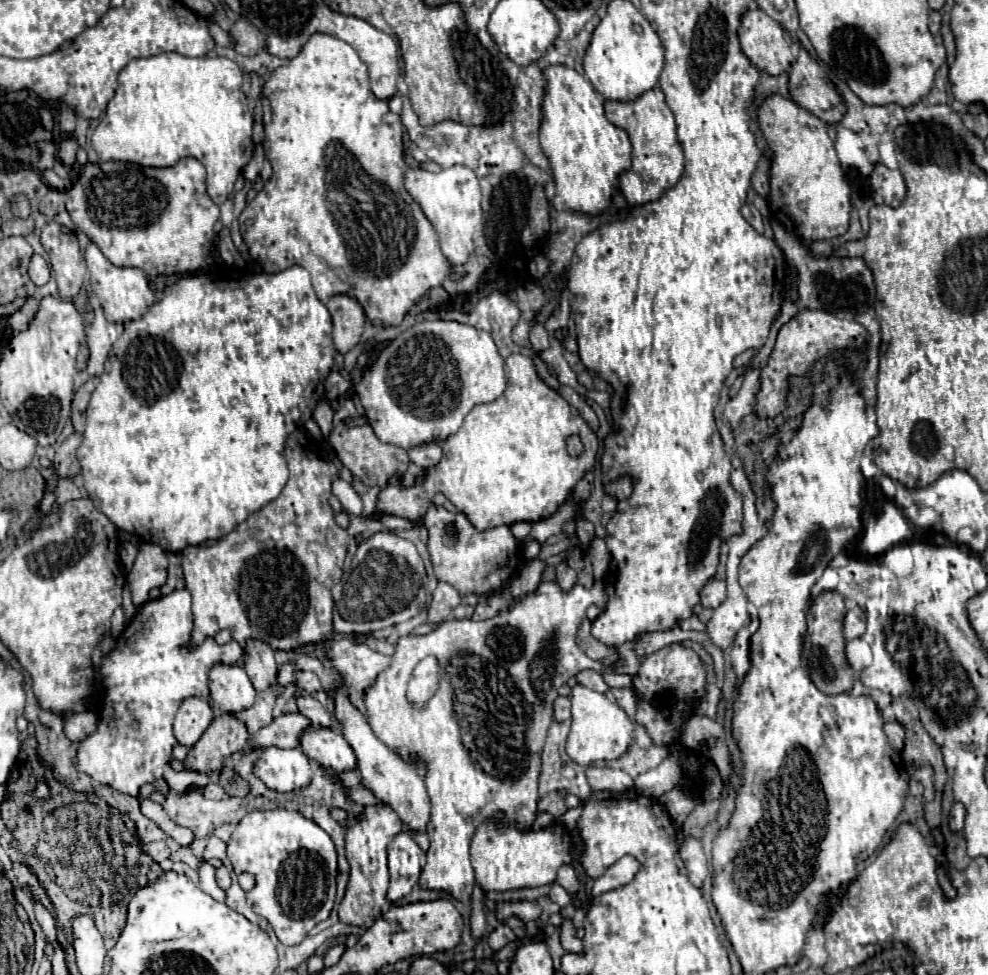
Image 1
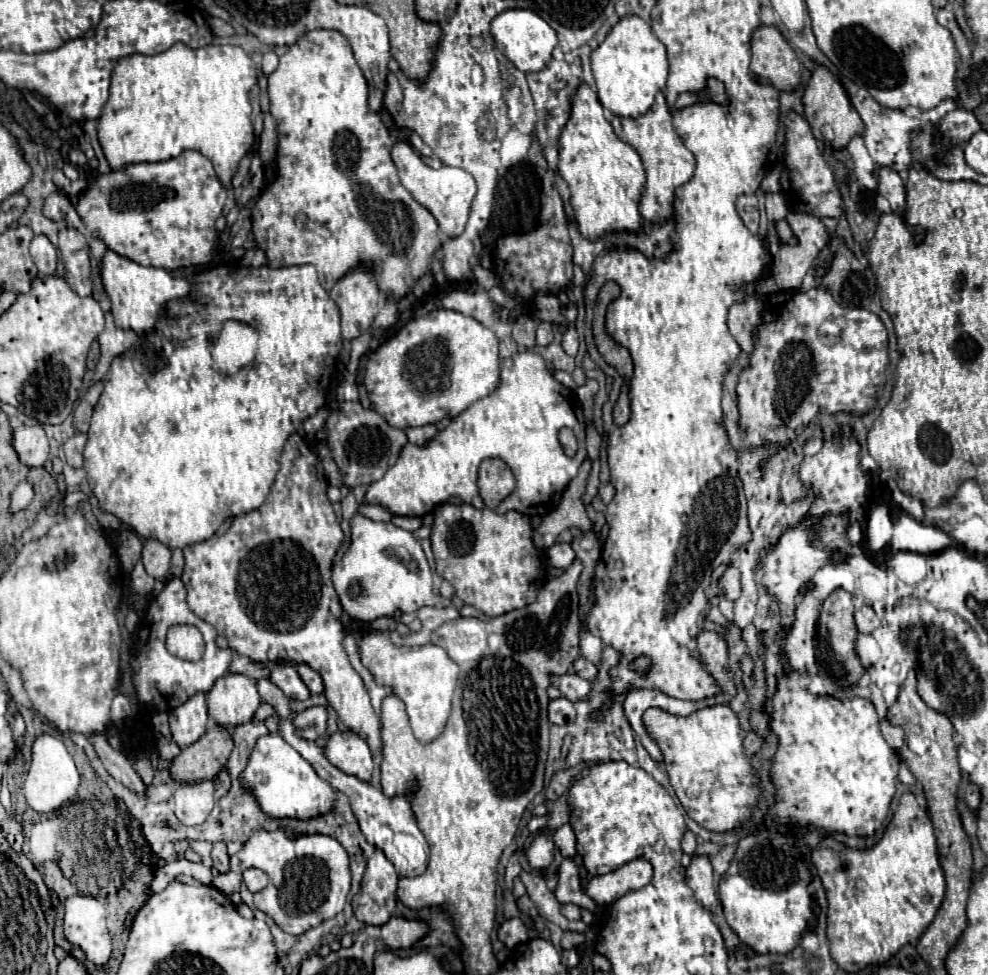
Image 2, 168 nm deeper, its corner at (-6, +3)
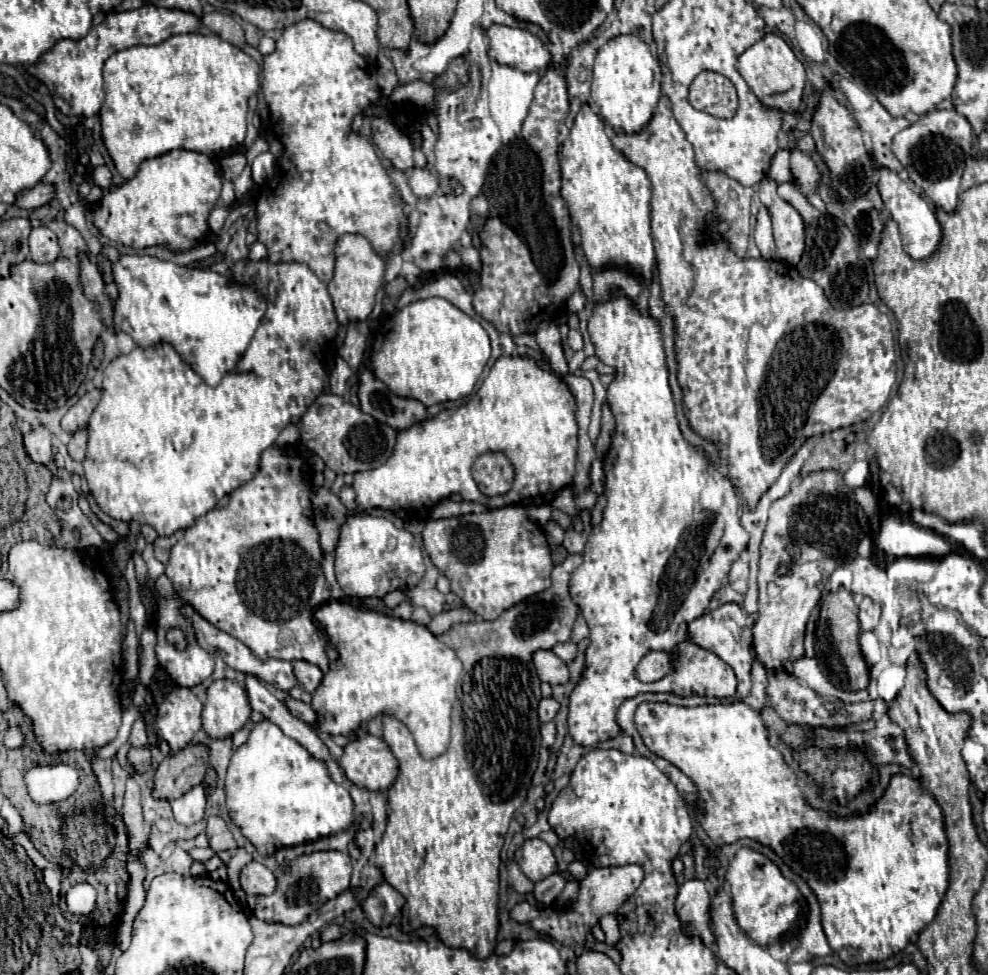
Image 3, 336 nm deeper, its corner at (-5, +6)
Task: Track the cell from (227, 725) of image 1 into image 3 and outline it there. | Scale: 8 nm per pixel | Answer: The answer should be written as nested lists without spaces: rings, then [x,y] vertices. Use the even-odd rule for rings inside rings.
[[[188,744],[174,756],[166,756],[156,770],[156,798],[178,798],[190,788],[198,786],[206,776],[208,764],[208,746]]]

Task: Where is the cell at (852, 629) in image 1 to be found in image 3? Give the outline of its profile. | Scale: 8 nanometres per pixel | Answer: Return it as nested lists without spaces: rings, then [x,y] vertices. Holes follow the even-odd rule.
[[[862,598],[858,620],[860,620],[862,630],[874,630],[880,622],[880,606],[874,604],[870,598]]]

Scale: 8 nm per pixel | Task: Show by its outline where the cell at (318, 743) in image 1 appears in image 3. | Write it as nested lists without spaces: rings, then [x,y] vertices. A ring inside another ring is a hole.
[[[362,734],[344,746],[340,768],[358,788],[372,792],[386,790],[398,774],[396,758],[386,742],[370,734]]]

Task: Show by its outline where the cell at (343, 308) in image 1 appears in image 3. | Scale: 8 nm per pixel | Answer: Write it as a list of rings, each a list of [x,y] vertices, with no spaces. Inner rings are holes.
[[[344,234],[338,238],[338,242],[336,242],[336,270],[334,270],[332,282],[328,284],[328,292],[332,296],[334,310],[336,310],[338,322],[342,326],[362,322],[370,316],[374,302],[376,302],[376,292],[384,284],[384,270],[386,270],[384,258],[380,258],[372,250],[370,242],[364,236]]]

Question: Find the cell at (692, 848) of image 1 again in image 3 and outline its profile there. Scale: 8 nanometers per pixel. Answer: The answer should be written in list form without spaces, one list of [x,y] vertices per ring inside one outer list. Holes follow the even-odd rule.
[[[690,878],[682,884],[676,898],[676,912],[686,924],[686,932],[700,936],[704,944],[716,942],[710,906],[712,906],[712,894],[708,892],[702,880]]]

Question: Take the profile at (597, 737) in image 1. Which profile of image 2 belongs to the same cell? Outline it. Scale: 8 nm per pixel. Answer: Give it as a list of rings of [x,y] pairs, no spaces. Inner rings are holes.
[[[565,673],[565,675],[551,675],[551,685],[561,691],[561,695],[569,701],[579,701],[585,699],[591,691],[589,681],[581,679],[575,673]]]

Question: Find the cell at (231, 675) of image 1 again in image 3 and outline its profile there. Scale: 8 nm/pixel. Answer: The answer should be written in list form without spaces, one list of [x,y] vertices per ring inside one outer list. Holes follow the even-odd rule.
[[[214,680],[208,686],[208,696],[202,712],[202,728],[212,738],[226,738],[240,730],[250,720],[250,702],[246,688],[236,680]]]

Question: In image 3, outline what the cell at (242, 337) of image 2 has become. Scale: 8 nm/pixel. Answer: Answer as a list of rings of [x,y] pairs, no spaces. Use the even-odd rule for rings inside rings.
[[[122,254],[120,260],[112,264],[112,278],[118,286],[118,300],[114,304],[114,326],[130,334],[132,340],[142,348],[152,346],[160,340],[170,342],[210,386],[218,386],[224,374],[236,368],[266,312],[266,300],[256,288],[230,284],[230,276],[176,266],[152,256]]]

